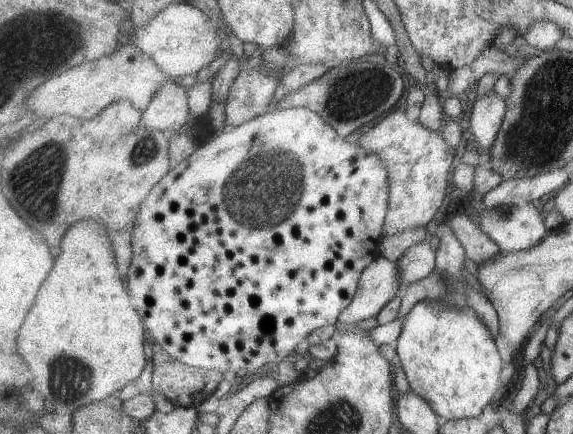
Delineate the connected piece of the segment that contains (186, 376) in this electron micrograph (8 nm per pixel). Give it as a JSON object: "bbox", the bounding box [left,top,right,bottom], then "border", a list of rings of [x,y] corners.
{"bbox":[153,353,222,407],"border":[[[169,353],[154,354],[153,388],[168,398],[174,406],[197,407],[205,402],[222,381],[217,369],[189,366]]]}

